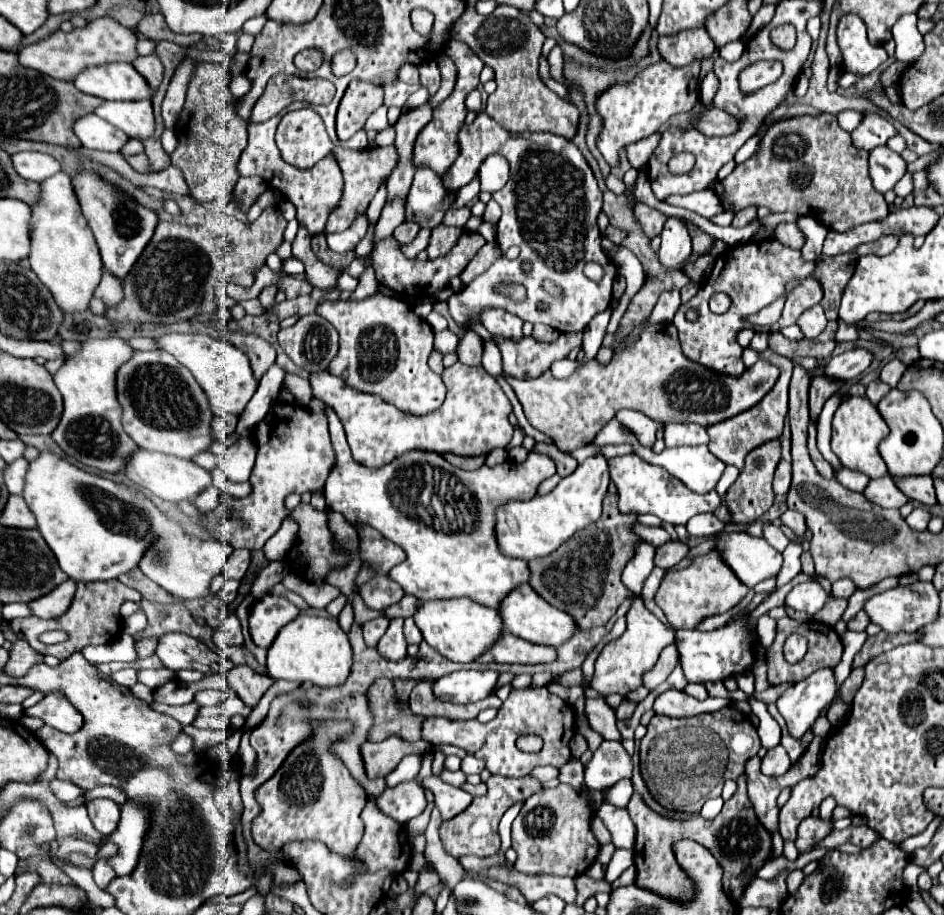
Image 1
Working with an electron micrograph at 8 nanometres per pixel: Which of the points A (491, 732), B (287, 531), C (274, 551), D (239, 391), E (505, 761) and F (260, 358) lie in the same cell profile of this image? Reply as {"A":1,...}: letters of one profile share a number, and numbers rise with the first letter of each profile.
{"A":1,"B":2,"C":2,"D":3,"E":1,"F":4}

